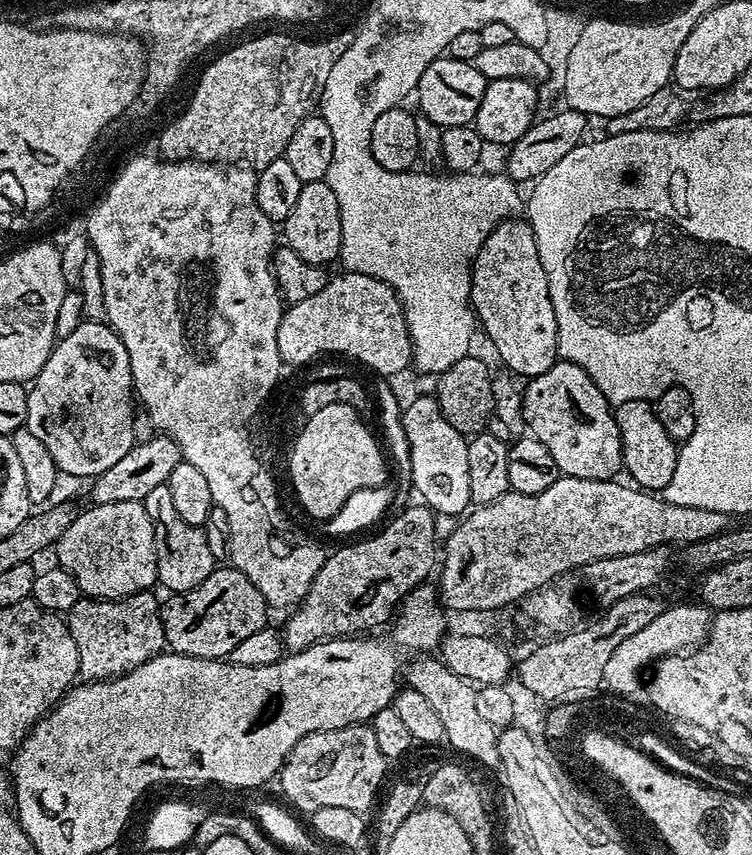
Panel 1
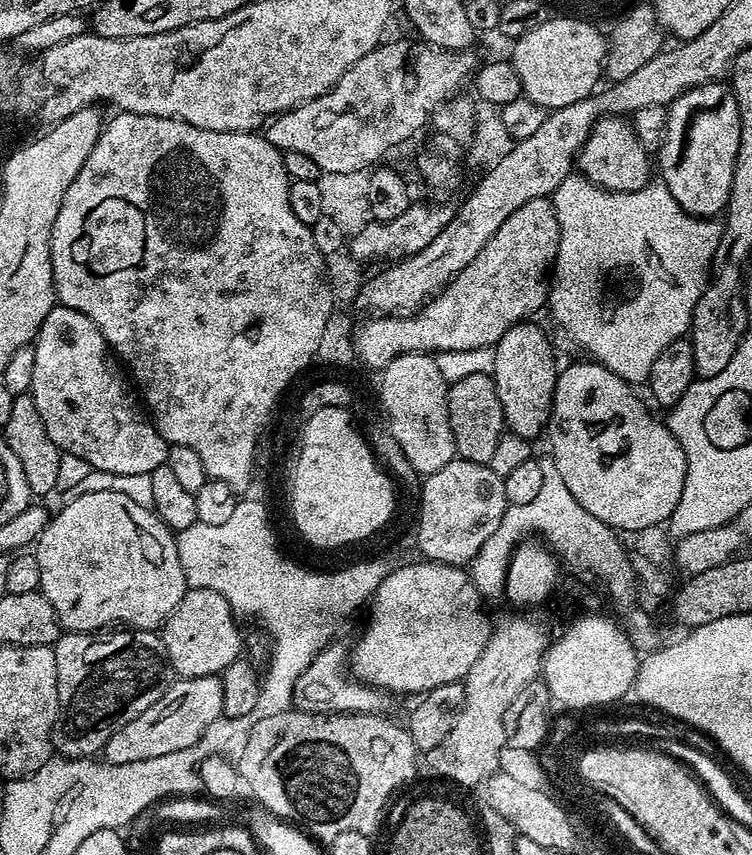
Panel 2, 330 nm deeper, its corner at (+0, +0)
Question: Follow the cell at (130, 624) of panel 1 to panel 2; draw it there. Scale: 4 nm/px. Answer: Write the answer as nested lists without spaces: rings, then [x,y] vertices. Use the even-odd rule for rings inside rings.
[[[120,626],[115,630],[98,632],[65,631],[56,639],[58,666],[58,702],[60,714],[54,733],[54,748],[59,755],[73,758],[92,758],[126,722],[134,722],[142,710],[150,710],[158,698],[166,694],[173,682],[172,663],[164,649],[164,641],[155,631],[146,628]]]

